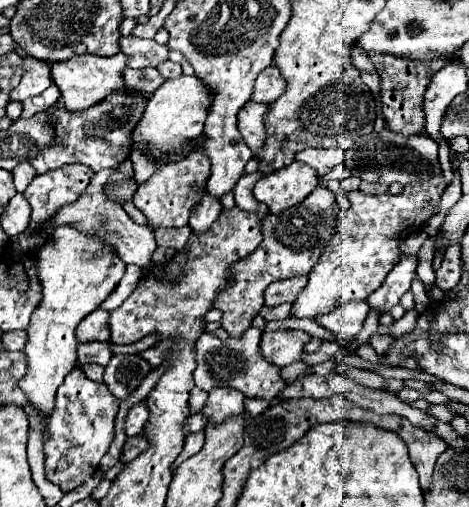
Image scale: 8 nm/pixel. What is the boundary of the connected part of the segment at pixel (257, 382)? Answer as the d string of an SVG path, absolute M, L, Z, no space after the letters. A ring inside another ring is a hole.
M250 327L248 331L244 331L242 337L228 337L226 341L220 341L212 333L202 333L196 341L196 385L214 385L214 381L218 379L220 385L240 389L250 399L278 399L280 391L288 385L288 381L284 381L280 375L282 367L264 361L264 355L260 353L260 337L262 331L258 327Z

